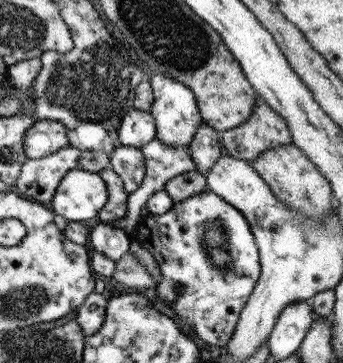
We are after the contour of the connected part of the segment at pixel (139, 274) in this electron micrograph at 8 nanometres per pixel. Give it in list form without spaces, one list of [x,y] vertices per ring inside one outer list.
[[[132,251],[124,253],[123,256],[115,262],[114,273],[112,278],[118,282],[125,284],[130,288],[138,288],[140,290],[152,290],[157,288],[156,279],[150,275],[146,267],[140,263],[140,260]]]

